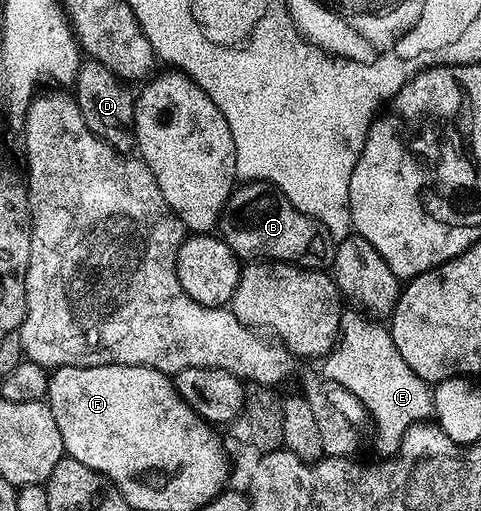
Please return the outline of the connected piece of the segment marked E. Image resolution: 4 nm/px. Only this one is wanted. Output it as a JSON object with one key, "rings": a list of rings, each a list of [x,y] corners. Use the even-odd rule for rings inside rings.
{"rings":[[[348,308],[340,314],[340,336],[336,347],[323,358],[322,377],[325,382],[341,385],[350,396],[364,404],[376,428],[376,449],[380,452],[377,454],[391,455],[400,448],[411,425],[427,422],[433,416],[432,389],[429,382],[418,379],[418,375],[406,367],[406,359],[398,355],[398,347],[394,347],[387,324],[379,325],[376,322],[379,320]]]}

